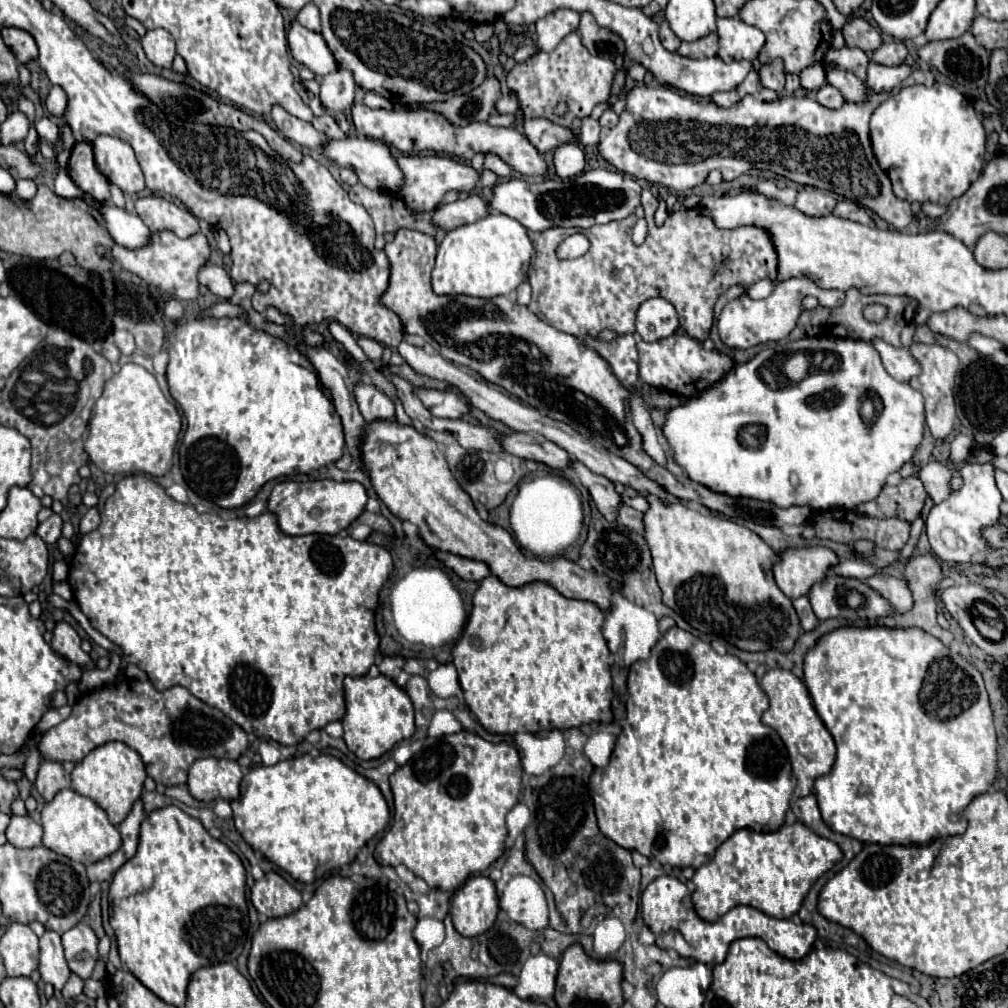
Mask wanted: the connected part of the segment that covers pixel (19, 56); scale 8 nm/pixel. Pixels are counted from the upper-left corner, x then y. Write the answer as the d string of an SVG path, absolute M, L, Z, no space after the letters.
M2 28L2 38L18 62L30 62L38 56L34 38L28 32L22 32L18 28Z

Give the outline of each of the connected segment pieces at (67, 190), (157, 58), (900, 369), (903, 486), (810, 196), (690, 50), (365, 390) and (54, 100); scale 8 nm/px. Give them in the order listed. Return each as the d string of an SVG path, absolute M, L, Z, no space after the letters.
M60 170L58 176L56 176L56 190L54 190L58 196L62 198L82 198L84 192L72 182L72 178L68 176L66 170Z
M164 28L148 30L142 38L142 46L144 46L144 52L150 62L154 62L156 66L162 66L162 68L172 68L176 46L174 46L174 40L168 30L164 30Z
M880 338L870 340L870 344L878 350L878 354L880 354L880 358L882 358L882 364L884 364L886 372L888 372L892 378L896 378L896 380L900 380L900 382L908 382L910 378L918 376L918 372L920 372L918 362L910 356L910 352L908 352L906 346L896 348L896 346L886 344L886 342L880 340Z
M906 478L898 486L884 486L882 492L858 506L860 514L882 518L882 516L902 516L902 520L914 520L924 508L926 490L918 478Z
M804 188L804 190L798 192L794 208L798 208L800 212L804 212L806 216L826 216L826 214L832 212L834 204L836 204L836 200L828 198L820 190L816 190L816 188Z
M708 34L704 38L698 38L694 42L682 42L678 48L680 56L688 58L706 58L706 56L716 56L718 54L718 36Z
M368 382L356 384L354 392L356 392L356 400L358 400L360 412L362 412L366 422L396 420L396 416L394 416L394 402L386 394L378 392L372 384L368 384Z
M50 90L48 98L46 98L46 108L54 114L54 116L62 116L66 110L66 92L64 90Z

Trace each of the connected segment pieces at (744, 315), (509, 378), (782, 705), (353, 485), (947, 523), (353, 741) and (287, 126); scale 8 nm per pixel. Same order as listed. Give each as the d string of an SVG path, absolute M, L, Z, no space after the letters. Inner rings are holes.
M790 278L784 282L776 282L774 292L764 300L752 300L744 294L724 306L720 320L718 320L718 330L720 330L722 342L732 348L750 348L756 344L778 342L778 340L786 338L802 312L802 298L804 296L818 298L820 306L826 306L826 308L836 308L836 306L844 304L844 292L818 288L808 278Z
M400 228L394 242L386 244L384 252L390 260L390 284L380 298L382 306L398 314L406 334L418 334L444 358L476 370L482 378L506 388L522 402L538 408L544 416L572 426L578 434L602 444L612 454L622 456L640 468L650 480L662 484L672 496L684 502L700 502L726 518L746 518L754 520L756 524L778 528L786 524L800 526L804 524L804 516L806 522L810 520L814 510L808 506L776 508L772 502L730 498L716 494L684 476L674 476L672 472L654 464L654 460L650 460L650 456L646 456L642 450L642 438L636 432L626 408L628 392L622 388L622 384L618 384L606 360L602 360L594 350L588 350L580 338L556 330L526 306L520 306L506 296L484 300L472 296L438 296L432 292L430 272L436 258L434 238Z
M782 668L768 670L764 678L760 680L760 686L768 694L768 700L770 700L770 708L762 714L762 722L774 728L778 736L782 738L782 742L786 744L792 770L798 780L798 786L794 790L796 796L808 796L814 788L814 780L818 776L828 774L834 766L834 760L836 760L834 738L824 726L824 722L820 720L806 684L798 676L794 676L790 670L782 670Z
M308 480L308 482L280 482L272 488L268 498L268 510L276 514L278 526L288 536L302 534L338 534L346 530L364 510L368 496L358 482L334 482L334 480Z
M966 464L962 468L962 478L964 478L964 486L958 492L952 492L944 502L932 506L926 518L928 540L930 540L934 556L940 562L984 564L996 548L992 548L986 542L982 530L996 526L1000 522L1002 494L996 486L992 464Z
M346 678L344 680L344 698L346 698L346 714L342 718L344 726L344 742L350 752L354 752L362 760L380 758L390 752L394 744L402 740L410 740L414 734L414 708L408 694L398 688L390 678Z
M274 106L272 112L270 112L276 128L292 142L300 144L300 146L308 146L308 148L322 148L326 146L328 142L328 136L318 132L310 122L304 122L304 120L298 120L296 116L290 116L284 108L278 108Z

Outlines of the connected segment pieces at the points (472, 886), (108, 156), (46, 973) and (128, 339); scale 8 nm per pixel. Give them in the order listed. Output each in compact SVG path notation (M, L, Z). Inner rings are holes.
M472 876L452 898L450 916L462 936L478 936L494 924L498 914L498 896L488 876Z
M100 134L92 142L92 148L94 148L94 160L98 170L122 192L132 194L144 188L144 176L140 164L128 142L116 136Z
M48 932L40 938L40 976L44 982L50 982L54 990L62 990L70 978L70 968L64 958L60 934Z
M116 330L114 332L114 342L116 346L120 348L122 354L132 354L136 350L136 344L134 344L134 338L128 330Z

